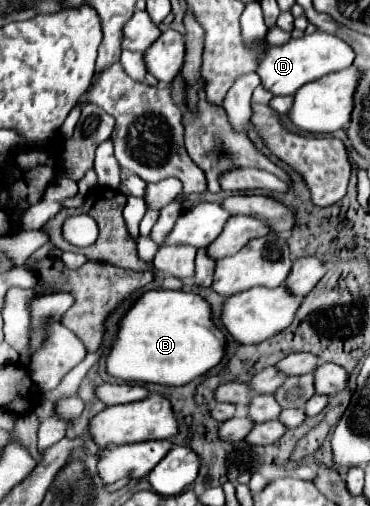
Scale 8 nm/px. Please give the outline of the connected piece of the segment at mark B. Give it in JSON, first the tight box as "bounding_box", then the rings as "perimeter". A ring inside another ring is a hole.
{"bounding_box":[107,290,225,386],"perimeter":[[[147,290],[143,292],[135,304],[127,310],[127,314],[119,320],[117,334],[109,344],[107,354],[107,374],[113,378],[121,378],[125,382],[137,384],[165,384],[165,386],[183,386],[207,370],[215,368],[225,352],[225,334],[213,324],[209,304],[195,292],[173,292],[173,290]]]}

